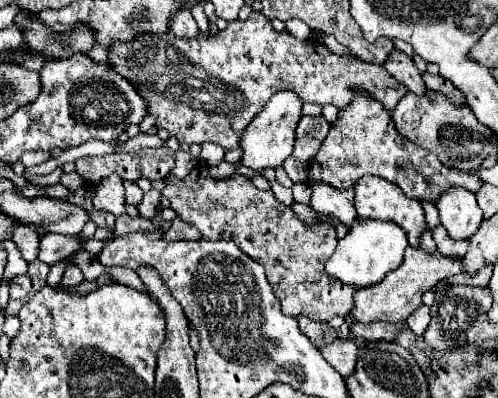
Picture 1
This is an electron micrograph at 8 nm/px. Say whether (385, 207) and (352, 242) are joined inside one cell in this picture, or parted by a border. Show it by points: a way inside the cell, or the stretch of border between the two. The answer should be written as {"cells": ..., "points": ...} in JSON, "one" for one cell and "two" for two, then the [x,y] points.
{"cells":"two","points":[[357,217],[389,221],[389,223],[397,224],[397,227],[400,227],[402,228],[402,230],[404,230],[409,245]]}

